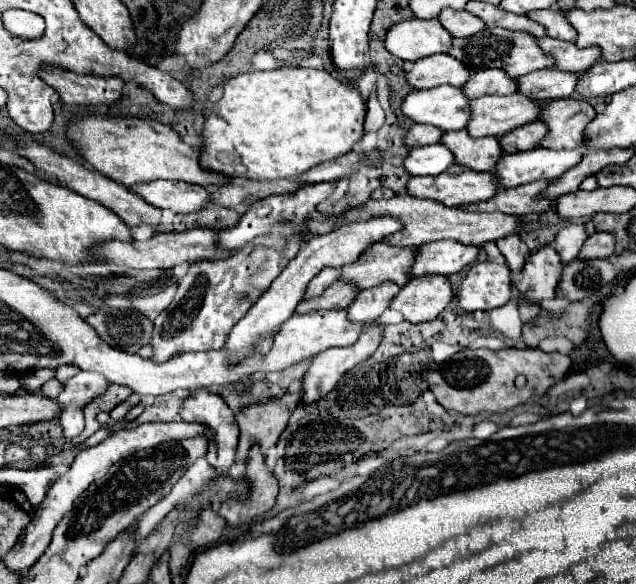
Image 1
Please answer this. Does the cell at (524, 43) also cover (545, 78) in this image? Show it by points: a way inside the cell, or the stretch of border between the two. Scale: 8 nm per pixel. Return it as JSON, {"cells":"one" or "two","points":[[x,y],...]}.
{"cells":"two","points":[[517,80],[518,77],[522,77],[522,75],[527,75],[528,73],[539,71],[540,69],[555,68]]}

